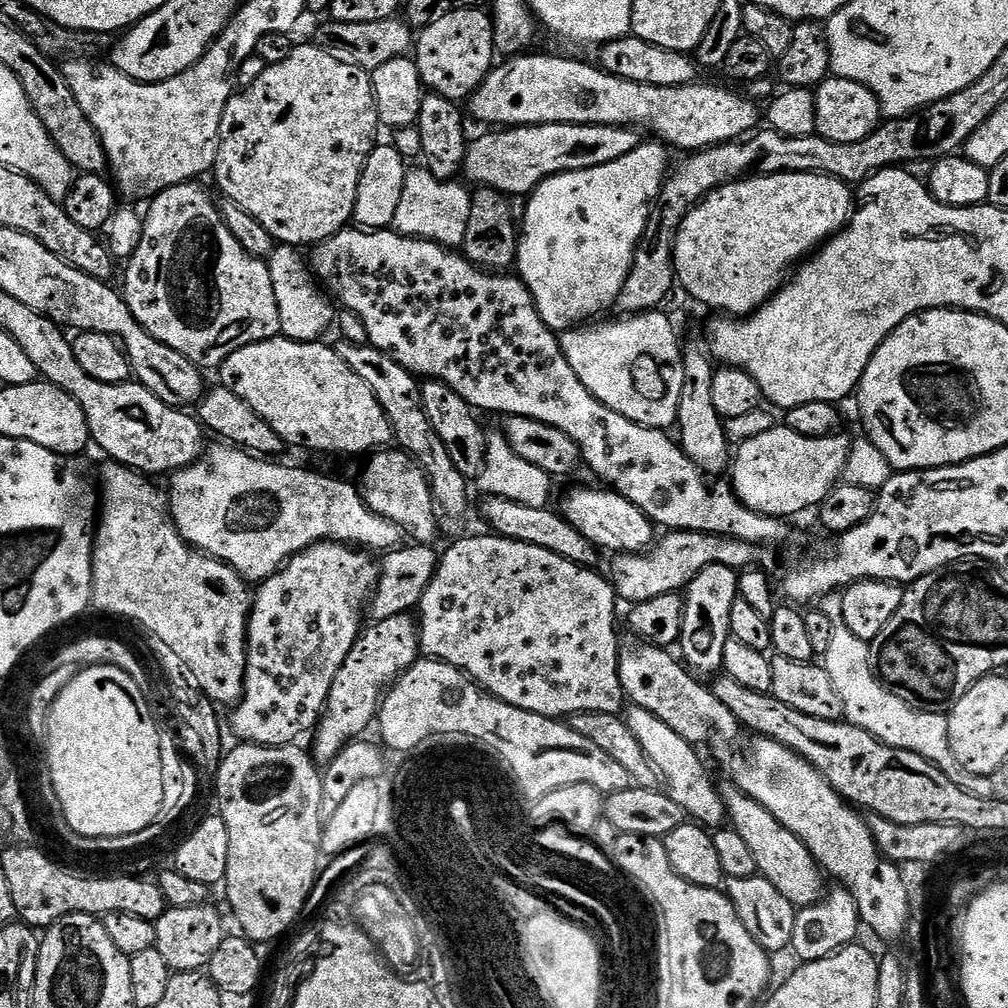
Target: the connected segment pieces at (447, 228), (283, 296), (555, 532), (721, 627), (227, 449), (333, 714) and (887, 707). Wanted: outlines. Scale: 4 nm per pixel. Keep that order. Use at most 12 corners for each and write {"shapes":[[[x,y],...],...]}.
{"shapes":[[[408,171],[394,214],[402,236],[463,245],[473,193]],[[296,246],[274,252],[280,331],[304,344],[333,327],[333,301]],[[488,496],[495,535],[597,567],[598,549],[551,507]],[[710,564],[686,588],[678,646],[718,672],[739,573]],[[227,442],[171,473],[180,537],[263,582],[303,548],[392,550],[355,483]],[[403,612],[361,631],[334,674],[311,751],[333,760],[373,727],[421,659]],[[842,595],[818,608],[834,626],[822,657],[843,719],[918,753],[954,786],[991,797],[950,750],[947,715],[902,702],[850,634]]]}

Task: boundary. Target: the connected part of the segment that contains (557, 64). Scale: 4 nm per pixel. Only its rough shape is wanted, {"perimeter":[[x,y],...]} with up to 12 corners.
{"perimeter":[[517,54],[484,126],[639,126],[684,154],[747,137],[747,95]]}

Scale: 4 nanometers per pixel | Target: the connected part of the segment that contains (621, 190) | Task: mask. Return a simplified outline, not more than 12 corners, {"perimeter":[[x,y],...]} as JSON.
{"perimeter":[[669,149],[543,180],[515,267],[563,334],[611,309]]}

